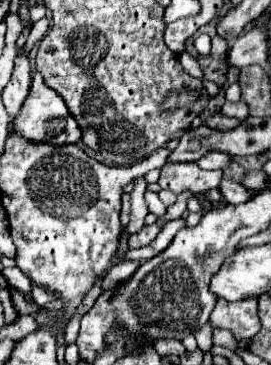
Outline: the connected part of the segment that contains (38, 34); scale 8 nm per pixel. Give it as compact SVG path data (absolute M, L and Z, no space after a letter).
M44 17L38 20L32 27L28 39L23 46L23 54L28 54L33 46L41 41L47 34L50 27L50 21Z

